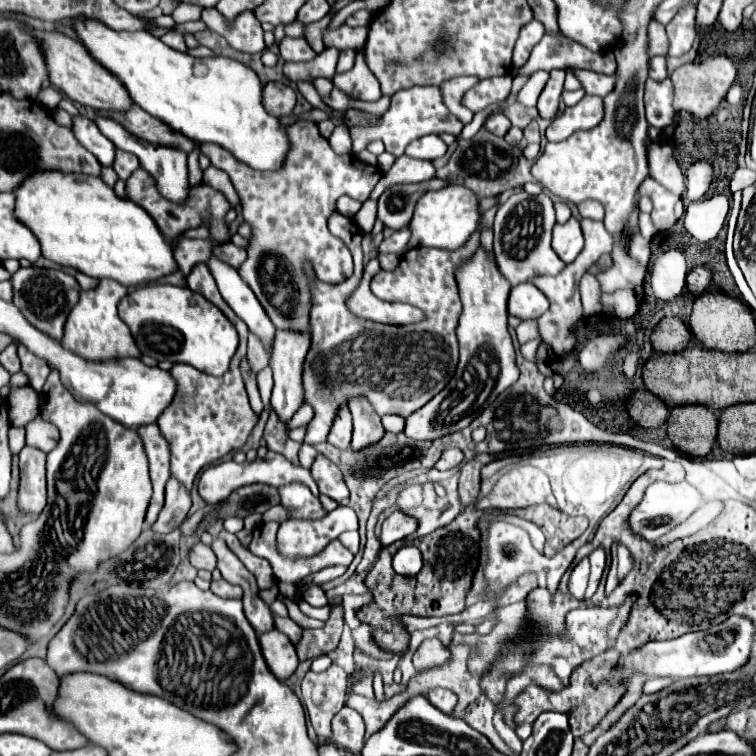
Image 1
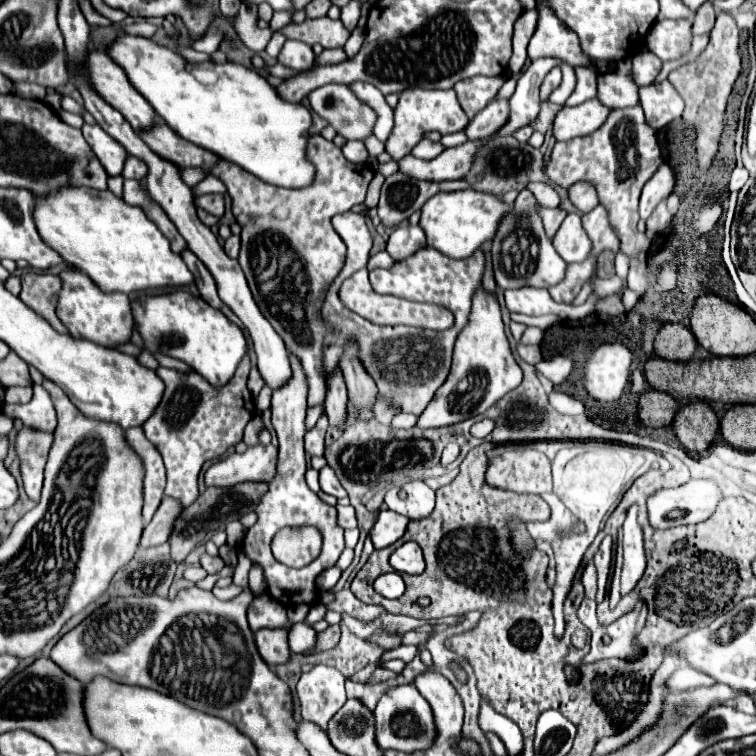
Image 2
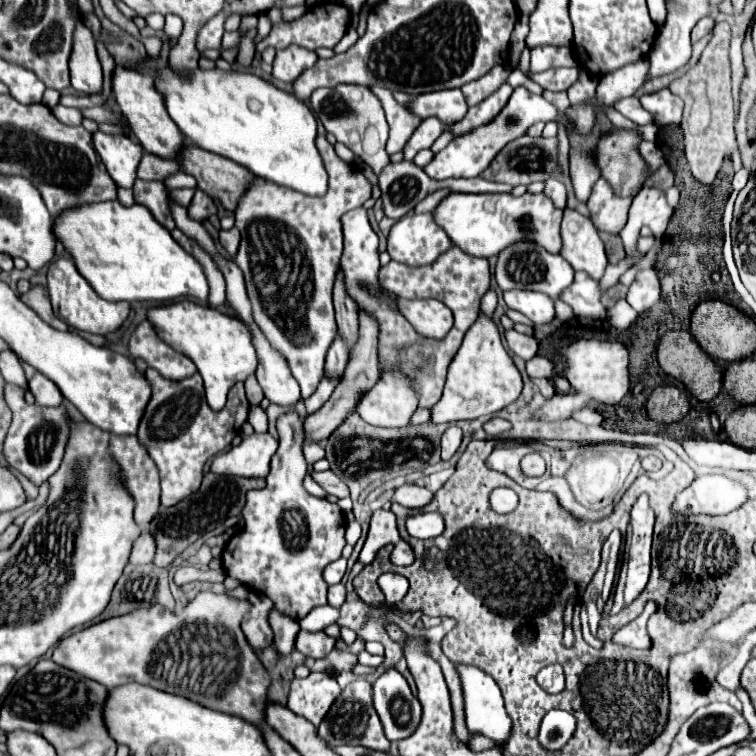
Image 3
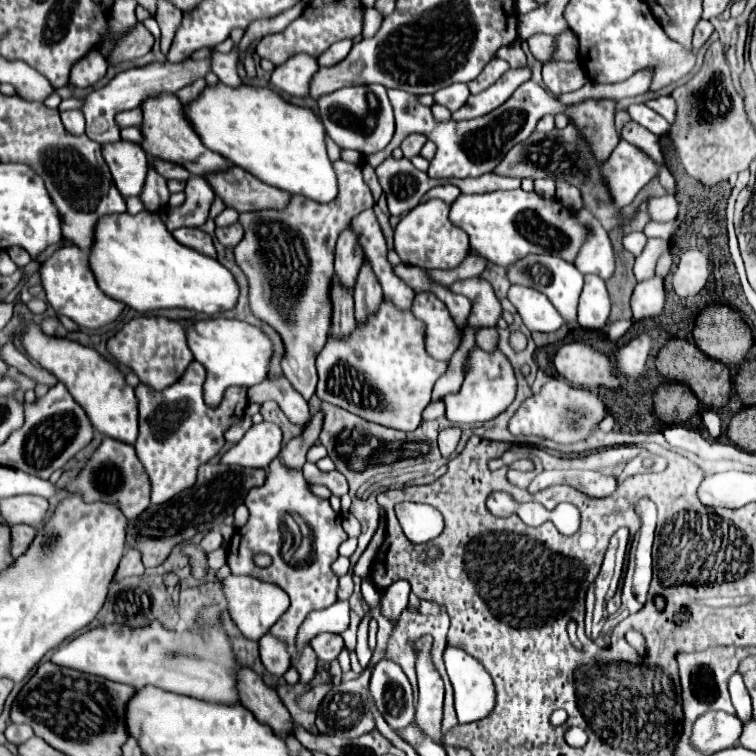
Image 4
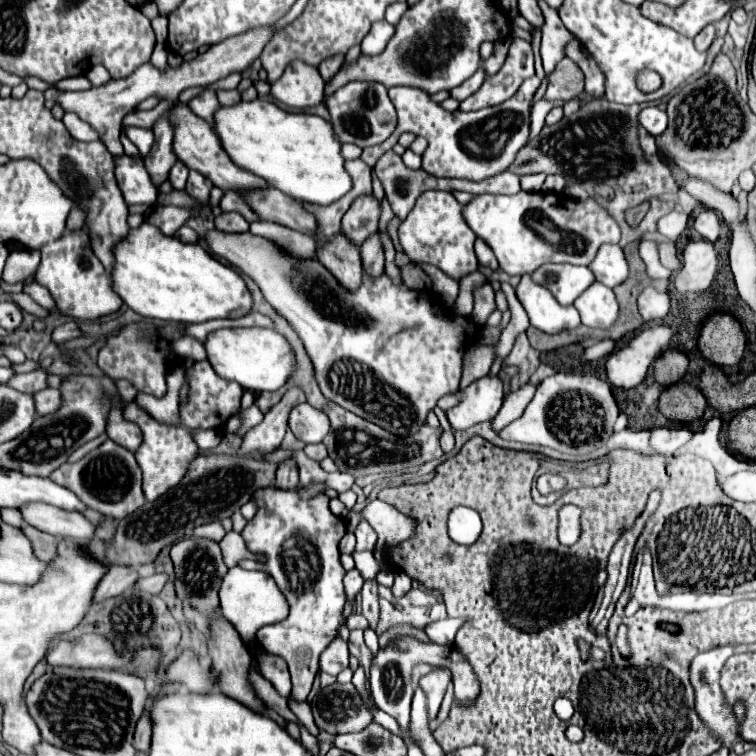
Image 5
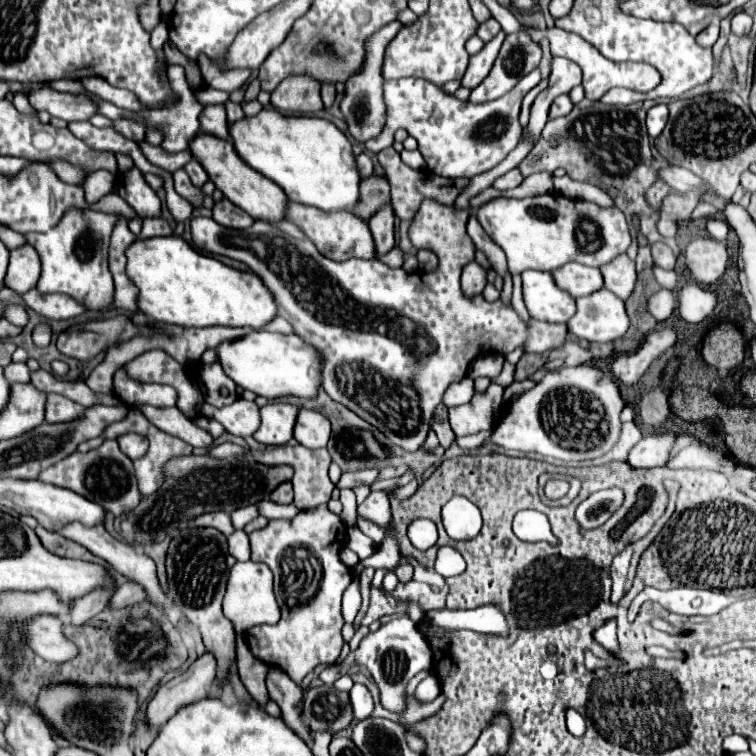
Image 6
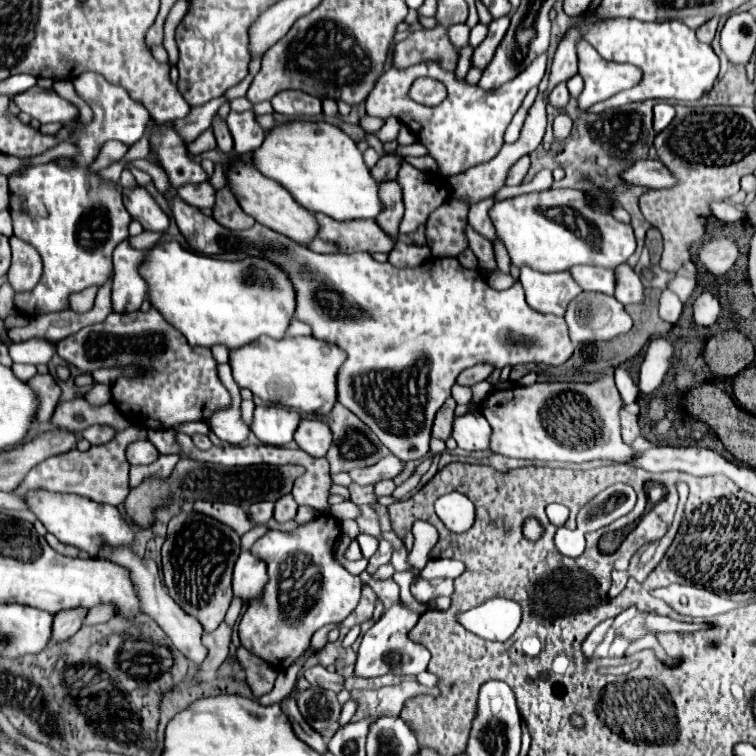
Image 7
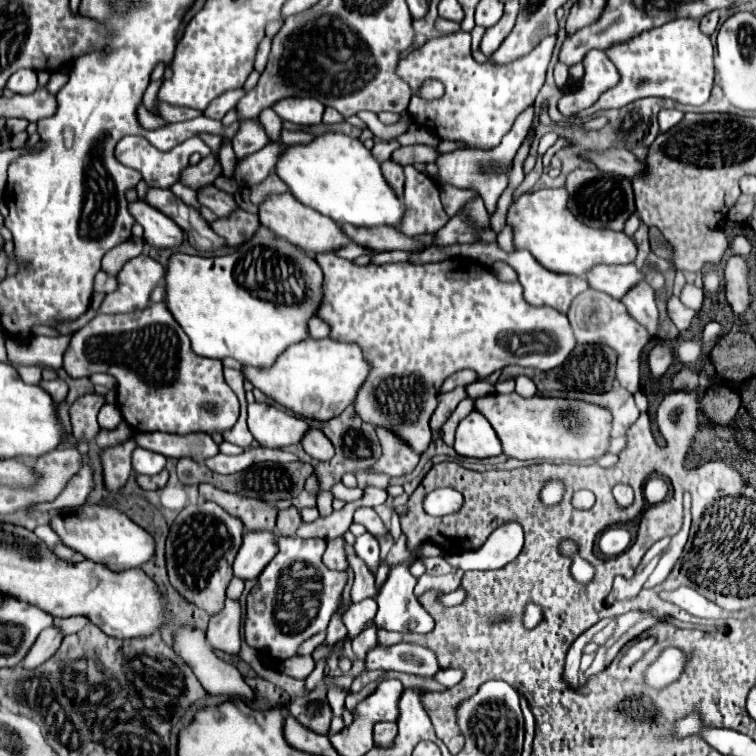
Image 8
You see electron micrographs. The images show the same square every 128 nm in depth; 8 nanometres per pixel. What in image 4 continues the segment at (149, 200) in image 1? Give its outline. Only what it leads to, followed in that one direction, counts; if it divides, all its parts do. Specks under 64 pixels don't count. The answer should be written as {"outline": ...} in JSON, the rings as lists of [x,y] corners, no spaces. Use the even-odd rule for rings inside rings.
{"outline":[[[190,176],[184,192],[186,192],[186,202],[182,206],[166,208],[160,212],[160,218],[170,232],[174,232],[180,226],[200,228],[208,218],[214,200],[214,192],[208,186],[208,182],[202,176]]]}

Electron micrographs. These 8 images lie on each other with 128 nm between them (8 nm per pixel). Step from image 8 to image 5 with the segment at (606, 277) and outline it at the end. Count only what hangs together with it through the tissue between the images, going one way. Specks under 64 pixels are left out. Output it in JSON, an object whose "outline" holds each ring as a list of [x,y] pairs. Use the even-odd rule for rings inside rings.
{"outline":[[[542,264],[530,272],[530,278],[548,288],[562,306],[574,304],[574,300],[594,282],[594,276],[586,266],[574,264]]]}

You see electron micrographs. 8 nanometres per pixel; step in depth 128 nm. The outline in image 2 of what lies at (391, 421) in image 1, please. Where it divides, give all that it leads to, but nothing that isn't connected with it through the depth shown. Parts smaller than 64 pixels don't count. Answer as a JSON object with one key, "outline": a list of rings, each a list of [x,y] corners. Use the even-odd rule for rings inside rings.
{"outline":[[[396,414],[390,422],[392,428],[412,428],[416,426],[416,416],[414,414]]]}

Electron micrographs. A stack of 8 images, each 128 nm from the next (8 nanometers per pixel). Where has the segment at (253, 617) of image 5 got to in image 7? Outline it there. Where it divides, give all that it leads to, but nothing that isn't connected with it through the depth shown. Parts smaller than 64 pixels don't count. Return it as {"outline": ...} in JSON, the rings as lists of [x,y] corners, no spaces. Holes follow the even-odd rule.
{"outline":[[[242,552],[234,566],[234,578],[232,578],[234,596],[248,604],[264,594],[266,582],[268,582],[266,564],[254,558],[250,552]]]}

